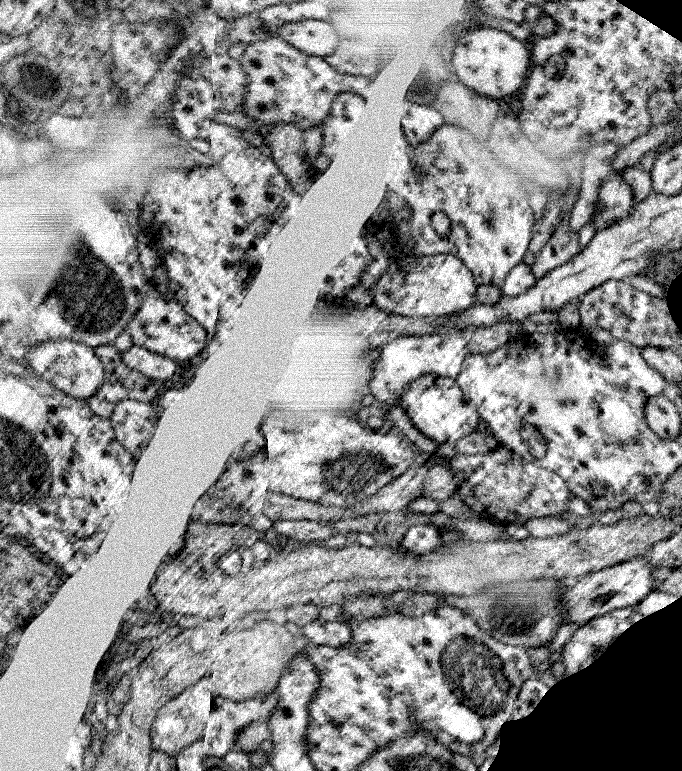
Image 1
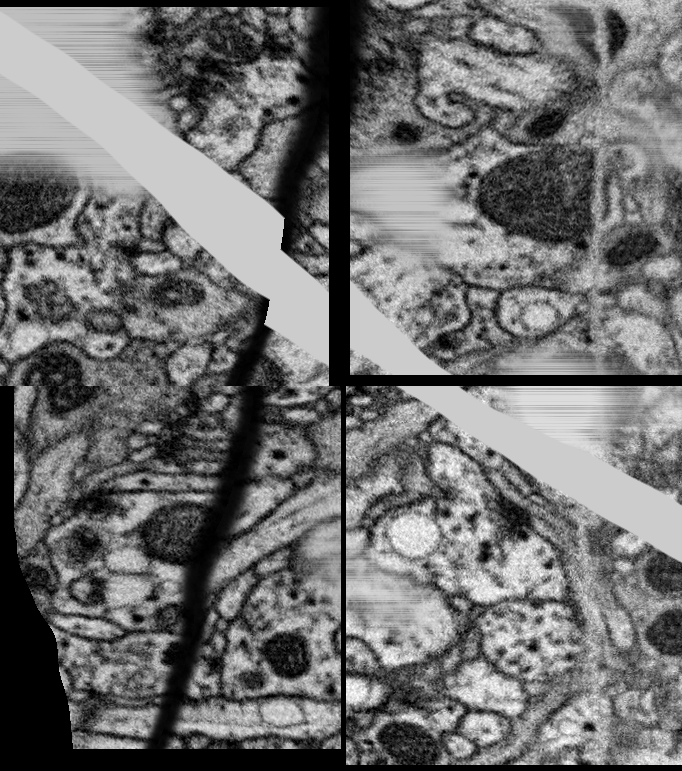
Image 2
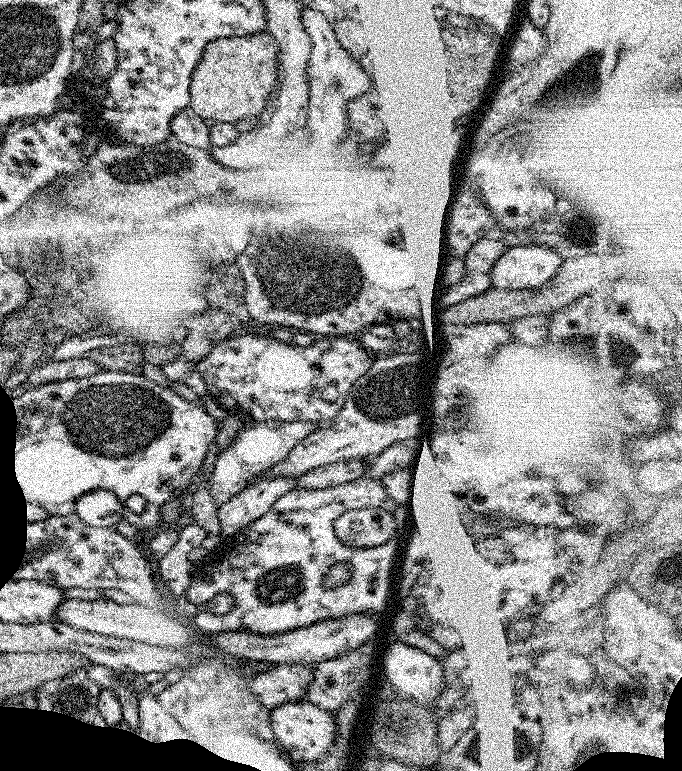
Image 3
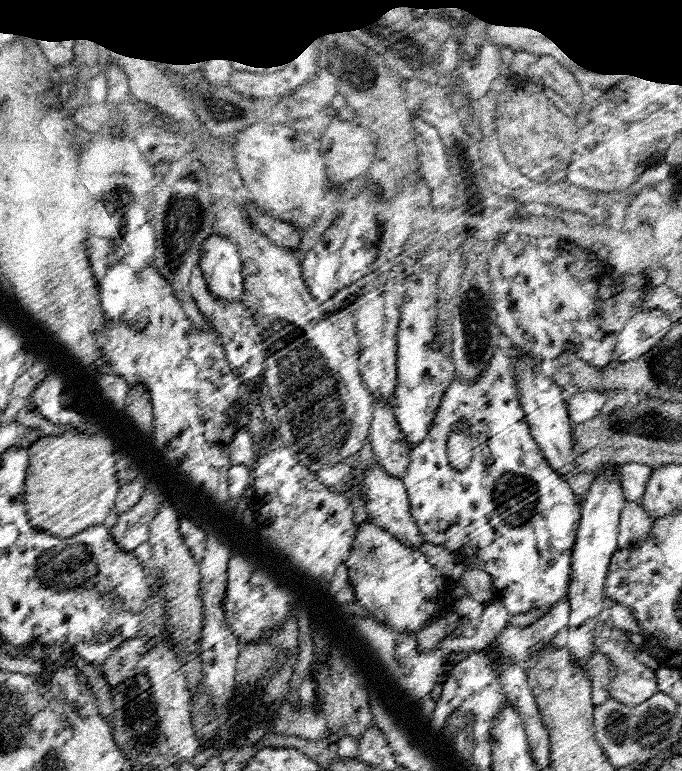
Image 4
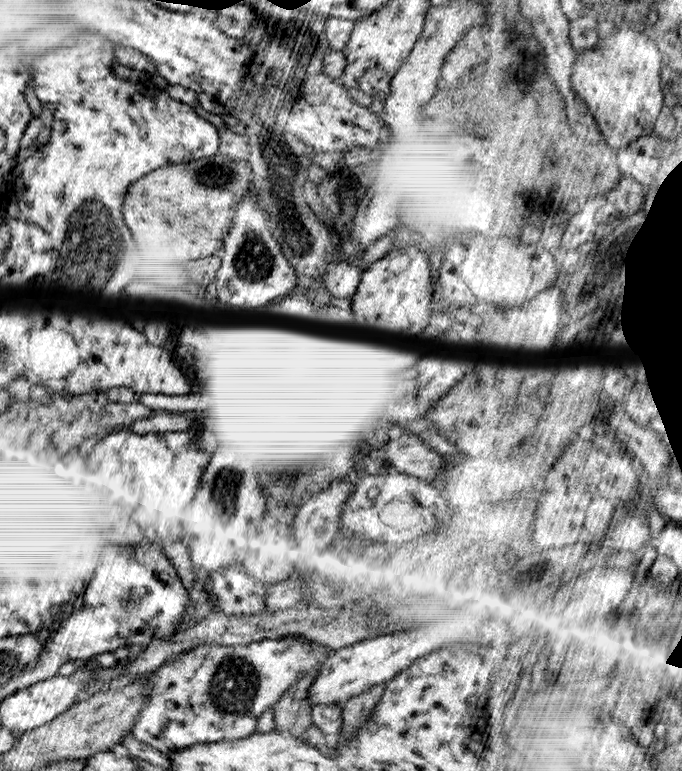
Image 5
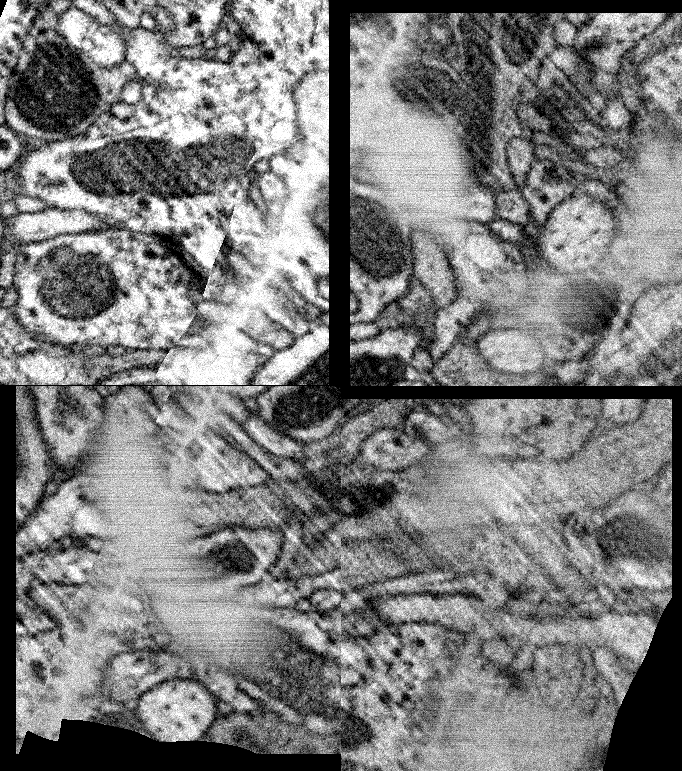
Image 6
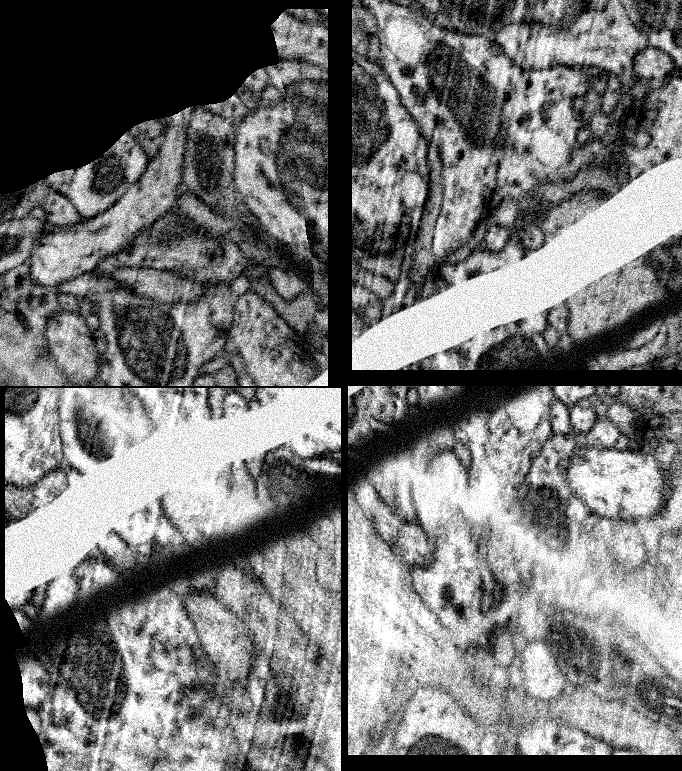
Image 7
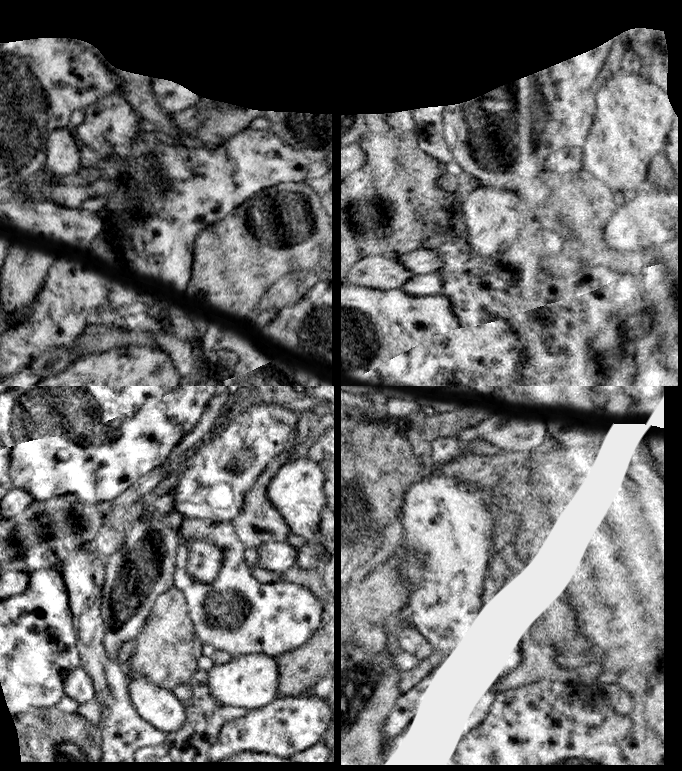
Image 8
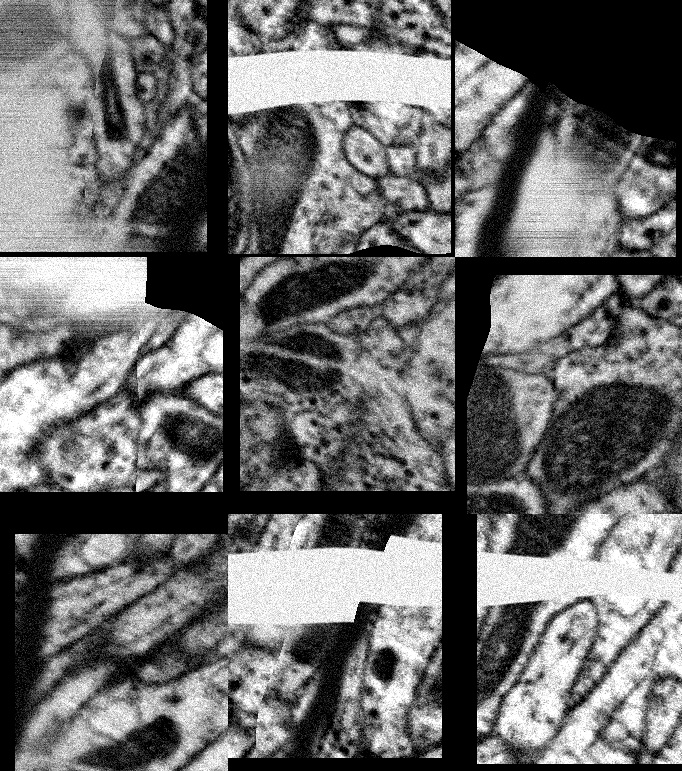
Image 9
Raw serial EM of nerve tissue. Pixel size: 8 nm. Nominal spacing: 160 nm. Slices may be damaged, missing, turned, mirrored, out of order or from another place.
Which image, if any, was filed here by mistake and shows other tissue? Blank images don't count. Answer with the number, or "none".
9

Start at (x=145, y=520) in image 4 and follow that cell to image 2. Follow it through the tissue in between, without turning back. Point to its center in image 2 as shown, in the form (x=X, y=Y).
(x=179, y=237)

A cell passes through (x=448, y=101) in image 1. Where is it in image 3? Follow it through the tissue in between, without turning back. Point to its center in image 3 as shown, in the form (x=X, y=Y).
(x=285, y=683)

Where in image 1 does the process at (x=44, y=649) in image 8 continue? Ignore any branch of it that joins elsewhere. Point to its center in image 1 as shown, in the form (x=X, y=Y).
(x=587, y=399)

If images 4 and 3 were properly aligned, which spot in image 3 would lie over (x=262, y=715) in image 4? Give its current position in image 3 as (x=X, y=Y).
(x=64, y=278)

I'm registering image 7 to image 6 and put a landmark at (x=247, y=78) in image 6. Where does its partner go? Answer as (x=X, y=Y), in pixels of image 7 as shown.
(x=604, y=132)

